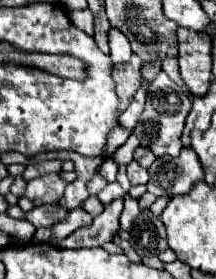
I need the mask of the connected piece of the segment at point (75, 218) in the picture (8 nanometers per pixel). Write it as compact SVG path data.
M72 209L62 223L56 223L52 227L52 239L66 237L72 231L76 231L78 227L84 227L84 225L90 225L90 223L92 223L92 215L88 211L84 211L84 209Z

